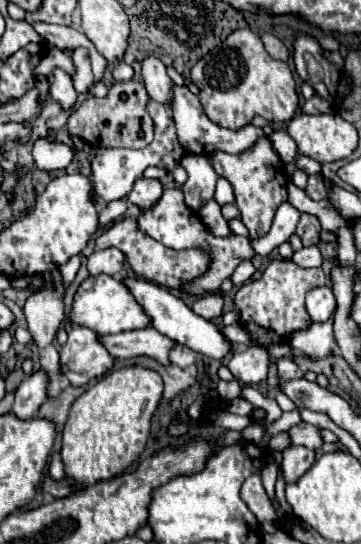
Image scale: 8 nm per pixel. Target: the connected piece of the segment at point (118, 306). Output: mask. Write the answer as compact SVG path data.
M100 274L100 276L88 276L74 294L74 304L70 310L70 320L76 326L86 326L94 330L100 336L106 334L118 334L126 330L146 328L150 324L150 318L142 312L134 296L128 292L128 288L122 284L120 278Z

